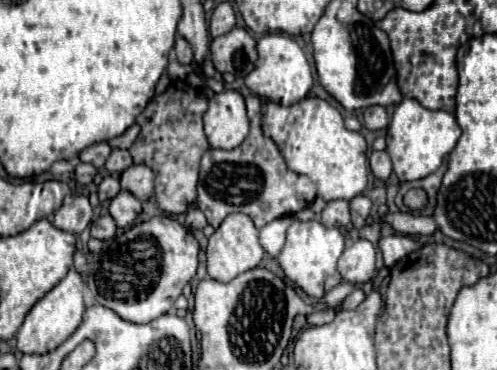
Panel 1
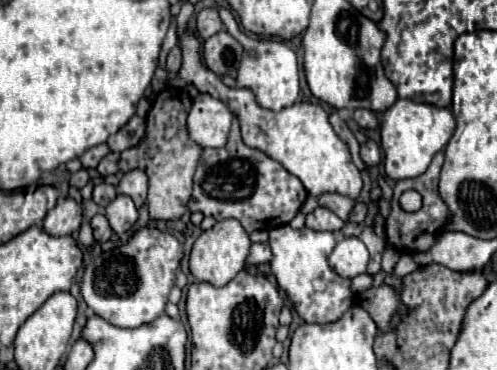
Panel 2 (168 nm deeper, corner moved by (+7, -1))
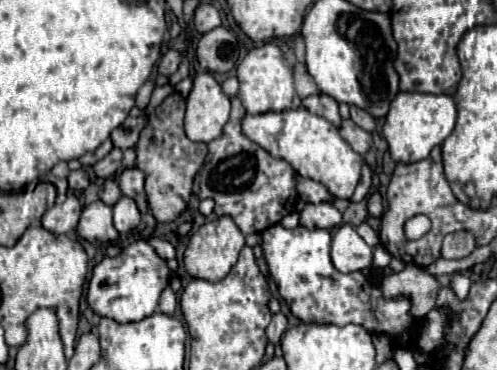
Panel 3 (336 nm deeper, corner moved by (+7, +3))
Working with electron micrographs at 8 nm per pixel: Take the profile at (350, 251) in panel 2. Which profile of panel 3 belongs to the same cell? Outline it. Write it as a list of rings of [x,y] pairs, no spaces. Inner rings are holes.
[[[343,224],[333,236],[331,260],[339,272],[367,270],[373,260],[373,248],[365,244],[353,226]]]

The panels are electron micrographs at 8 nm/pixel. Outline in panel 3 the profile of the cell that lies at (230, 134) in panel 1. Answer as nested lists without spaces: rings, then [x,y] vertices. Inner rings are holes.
[[[209,72],[193,78],[193,90],[187,96],[185,134],[193,142],[211,142],[223,134],[229,122],[231,102]]]

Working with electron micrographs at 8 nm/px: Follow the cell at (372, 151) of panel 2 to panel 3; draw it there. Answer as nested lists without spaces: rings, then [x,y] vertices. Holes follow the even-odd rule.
[[[343,120],[341,124],[341,136],[353,146],[353,150],[357,150],[361,156],[365,156],[371,146],[373,146],[373,138],[367,130],[361,130],[353,120]]]

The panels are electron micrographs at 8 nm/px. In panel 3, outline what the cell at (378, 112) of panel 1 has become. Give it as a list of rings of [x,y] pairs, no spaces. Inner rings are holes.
[[[351,106],[351,120],[357,126],[361,126],[363,130],[367,130],[367,132],[373,132],[375,130],[375,118],[367,110],[361,110],[357,106]]]

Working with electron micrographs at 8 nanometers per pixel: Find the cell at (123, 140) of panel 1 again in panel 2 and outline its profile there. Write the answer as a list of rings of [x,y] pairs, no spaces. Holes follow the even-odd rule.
[[[133,116],[117,134],[111,134],[107,140],[107,146],[113,152],[123,152],[127,148],[133,148],[139,144],[139,140],[145,134],[145,120],[139,116]]]

